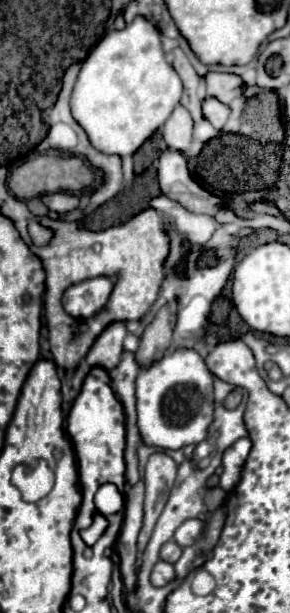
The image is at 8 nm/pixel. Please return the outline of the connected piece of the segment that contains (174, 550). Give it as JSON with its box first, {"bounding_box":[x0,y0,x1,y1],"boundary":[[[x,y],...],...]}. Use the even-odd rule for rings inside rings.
{"bounding_box":[161,541,181,563],"boundary":[[[169,541],[161,547],[161,559],[167,561],[167,563],[175,563],[179,557],[181,557],[181,547],[175,543],[175,541]]]}

